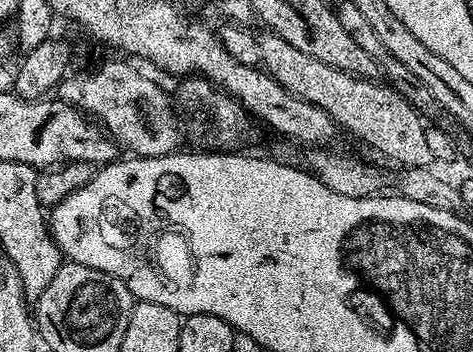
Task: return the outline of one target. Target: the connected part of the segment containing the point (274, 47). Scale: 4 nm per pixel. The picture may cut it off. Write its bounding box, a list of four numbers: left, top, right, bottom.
[260,34,434,168]

